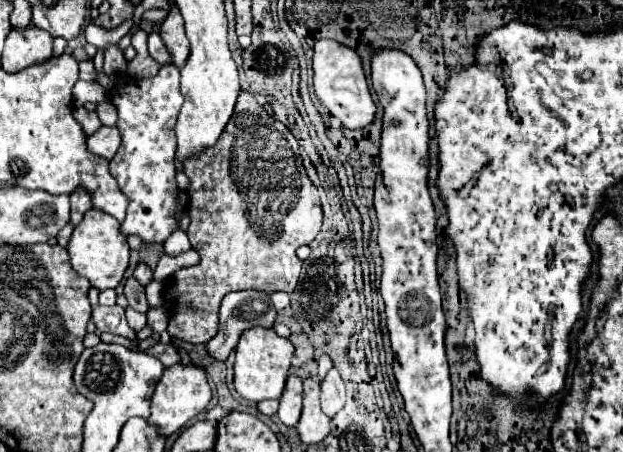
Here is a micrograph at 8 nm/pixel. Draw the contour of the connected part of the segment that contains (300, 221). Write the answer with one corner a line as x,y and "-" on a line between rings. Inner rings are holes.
247,91
239,93
231,123
227,123
219,143
195,159
183,161
183,167
185,175
191,181
187,189
191,215
187,237
201,259
197,265
179,269
171,281
165,283
163,299
171,309
175,309
175,313
169,315
167,333
187,343
207,343
217,333
219,303
229,291
255,289
267,293
291,293
297,287
303,261
295,255
295,251
297,247
309,245
315,239
321,229
323,211
317,187
305,173
295,137
281,121
273,119
-
267,221
277,227
271,227
273,231
267,231

